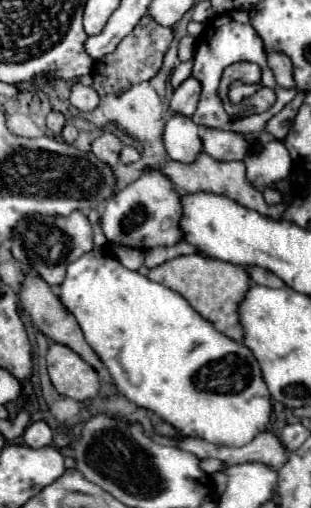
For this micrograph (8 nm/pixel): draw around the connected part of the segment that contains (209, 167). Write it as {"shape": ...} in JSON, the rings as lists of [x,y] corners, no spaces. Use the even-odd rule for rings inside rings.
{"shape":[[[201,151],[197,155],[197,159],[193,163],[179,163],[179,161],[167,161],[163,165],[163,175],[171,181],[171,185],[179,191],[179,193],[197,193],[197,191],[207,191],[207,193],[221,193],[227,195],[229,199],[241,203],[243,207],[249,207],[253,211],[259,211],[261,215],[279,219],[283,214],[286,206],[281,203],[279,205],[267,205],[263,199],[263,193],[259,189],[255,189],[251,183],[247,183],[245,177],[245,163],[243,161],[217,161],[211,155],[207,155],[205,151]]]}

